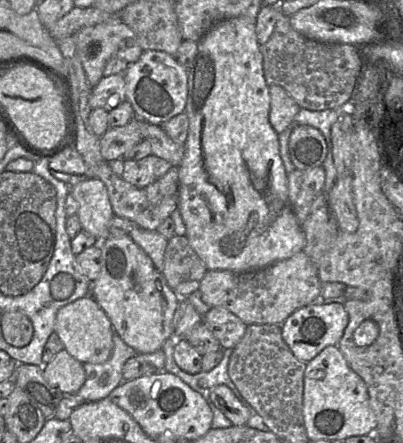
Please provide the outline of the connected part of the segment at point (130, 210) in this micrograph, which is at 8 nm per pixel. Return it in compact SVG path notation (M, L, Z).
M102 161L97 167L97 178L105 185L114 215L128 219L143 229L156 231L157 227L177 209L178 167L171 167L167 173L154 183L137 188L115 175L110 167L111 161Z

